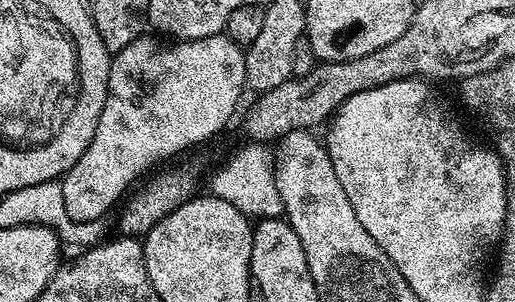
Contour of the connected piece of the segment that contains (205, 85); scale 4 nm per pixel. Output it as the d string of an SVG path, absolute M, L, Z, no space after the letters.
M217 33L195 41L175 40L171 43L157 36L150 36L154 35L136 38L128 43L128 47L109 58L106 102L98 120L96 135L92 135L88 151L84 151L80 159L76 159L76 163L60 181L64 207L74 221L103 220L107 216L105 213L131 192L130 184L137 177L145 178L153 165L158 165L193 145L202 145L205 141L212 140L229 123L230 116L242 97L242 89L247 88L246 55L243 46L237 45L231 37Z

